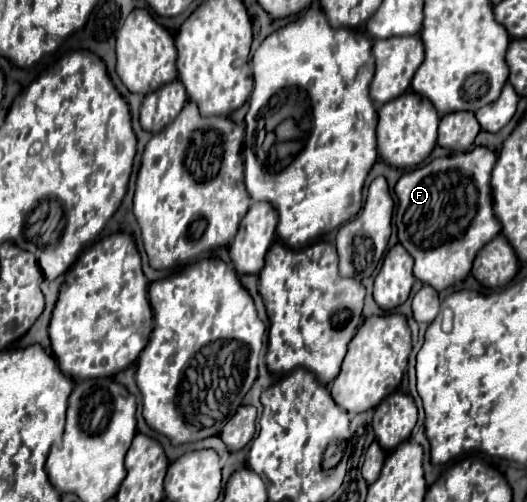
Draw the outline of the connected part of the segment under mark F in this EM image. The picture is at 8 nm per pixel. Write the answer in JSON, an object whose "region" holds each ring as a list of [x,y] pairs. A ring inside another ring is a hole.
{"region":[[[476,146],[470,152],[454,152],[444,158],[434,158],[430,164],[406,172],[396,182],[394,192],[398,196],[398,212],[396,212],[398,240],[414,258],[414,276],[424,284],[430,284],[438,292],[446,290],[458,280],[464,280],[470,274],[478,250],[500,234],[498,218],[492,212],[490,174],[494,164],[496,164],[496,154],[484,146]]]}

